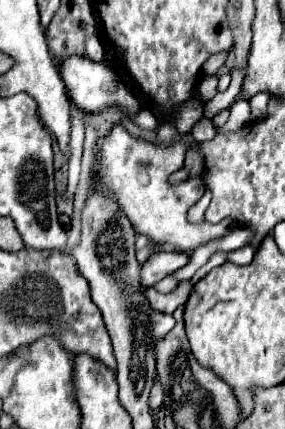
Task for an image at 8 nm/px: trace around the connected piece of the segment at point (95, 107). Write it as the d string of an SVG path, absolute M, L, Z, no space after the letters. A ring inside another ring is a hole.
M69 56L69 60L65 60L65 64L59 64L59 72L65 82L65 90L67 90L69 98L81 110L101 112L109 106L117 106L125 112L141 110L139 100L133 96L133 92L129 92L129 86L123 82L121 74L113 72L113 68L109 68L109 64L105 64L105 62L93 62L85 56Z

